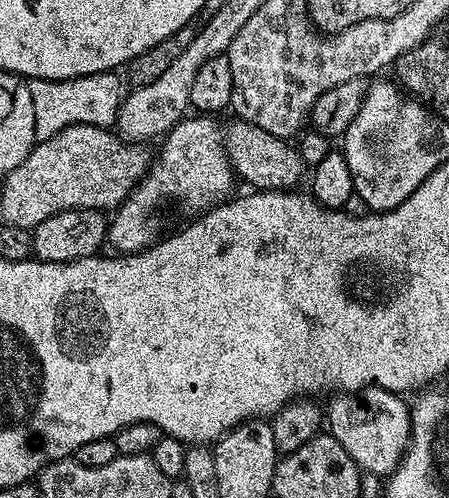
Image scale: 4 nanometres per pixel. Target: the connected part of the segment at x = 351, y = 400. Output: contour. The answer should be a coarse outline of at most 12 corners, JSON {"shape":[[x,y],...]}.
{"shape":[[384,388],[325,404],[329,434],[386,478],[411,441],[406,399]]}

